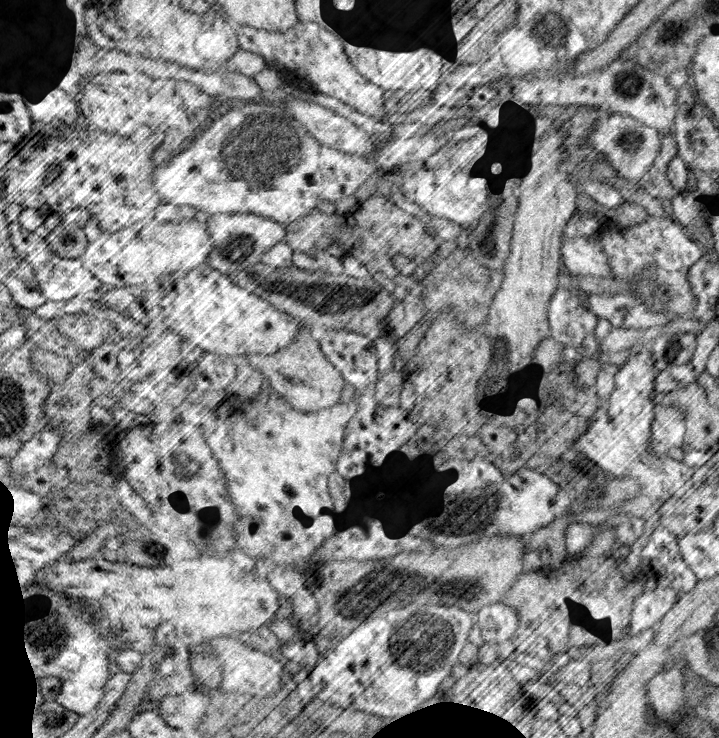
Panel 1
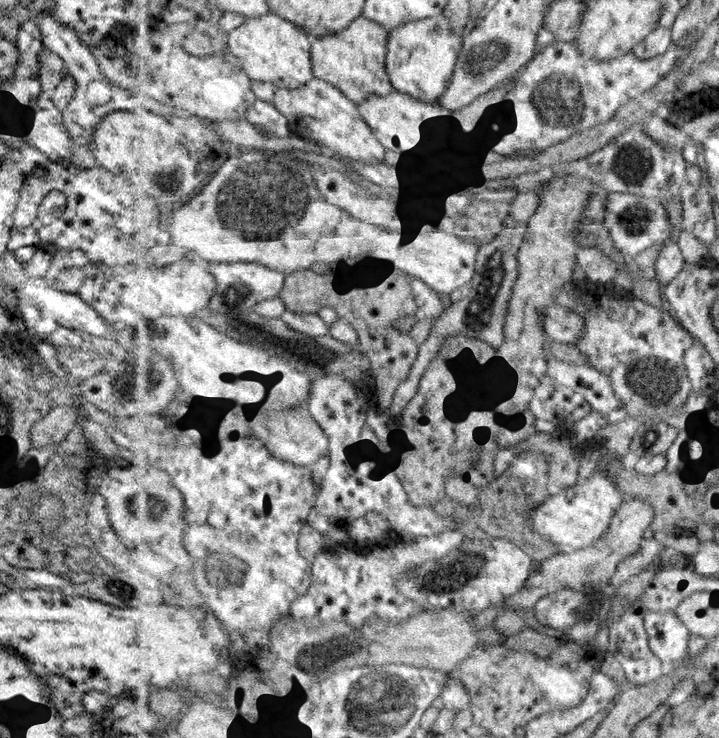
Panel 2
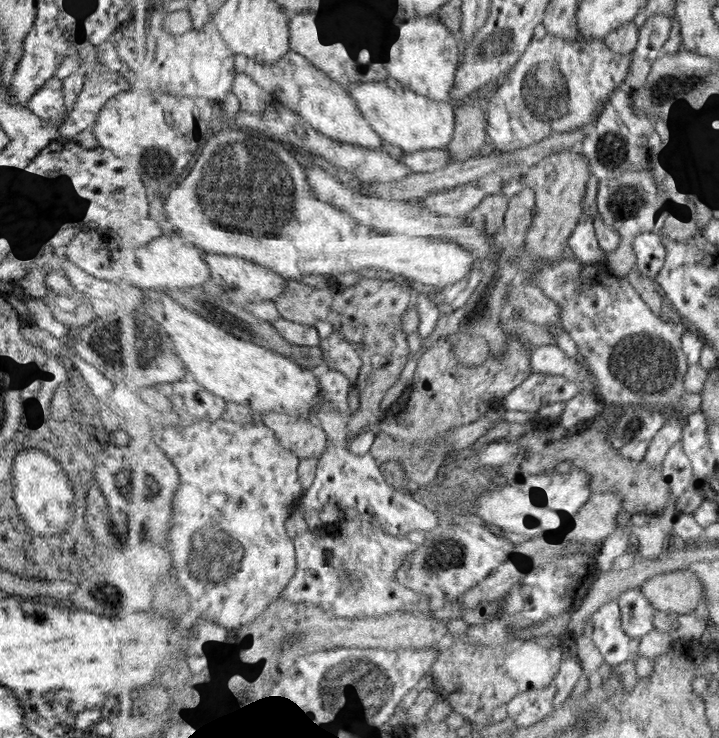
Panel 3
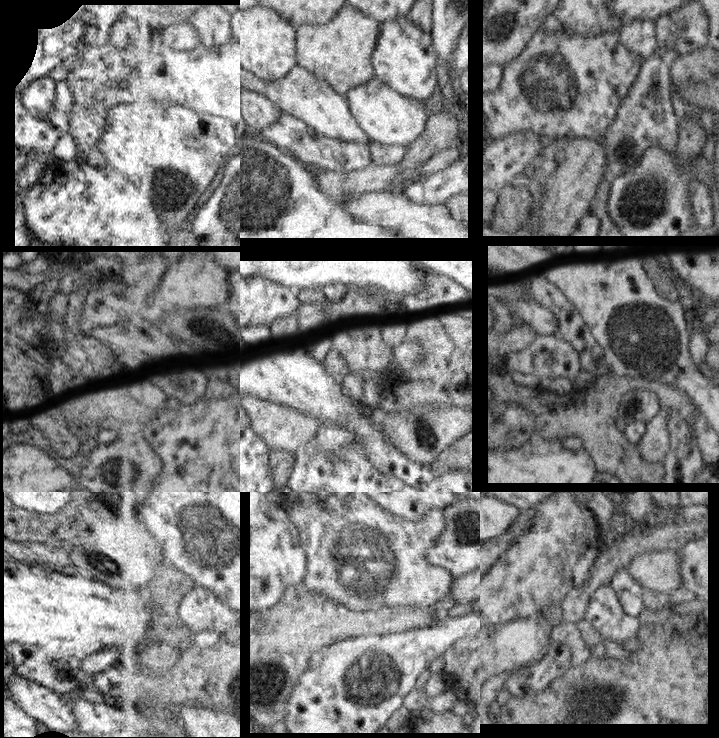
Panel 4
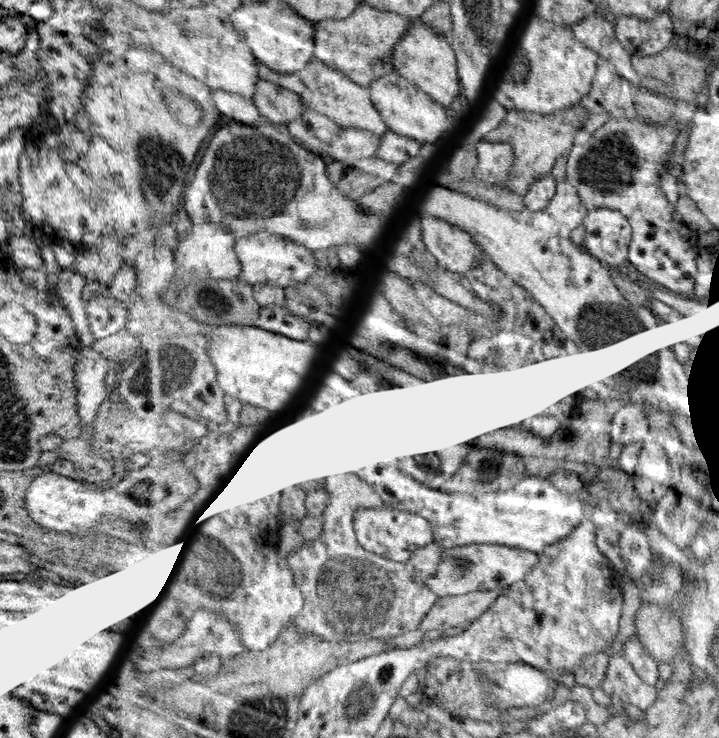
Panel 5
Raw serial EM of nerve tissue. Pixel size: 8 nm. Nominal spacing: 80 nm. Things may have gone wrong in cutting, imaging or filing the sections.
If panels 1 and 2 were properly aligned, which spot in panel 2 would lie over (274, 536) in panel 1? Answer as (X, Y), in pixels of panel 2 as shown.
(242, 586)

